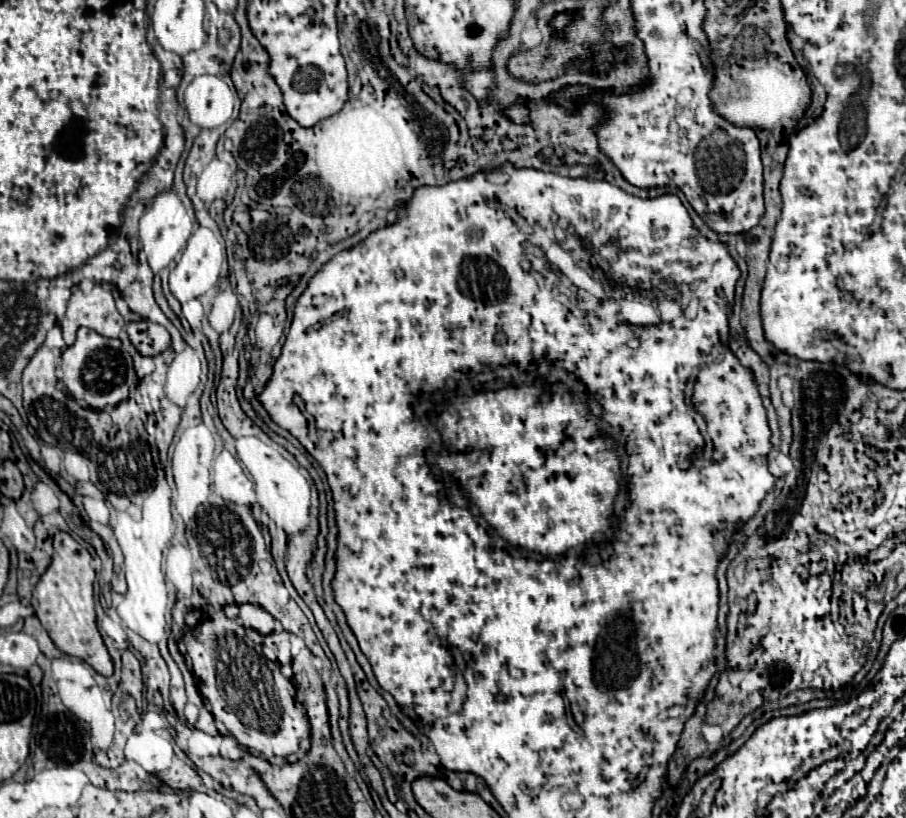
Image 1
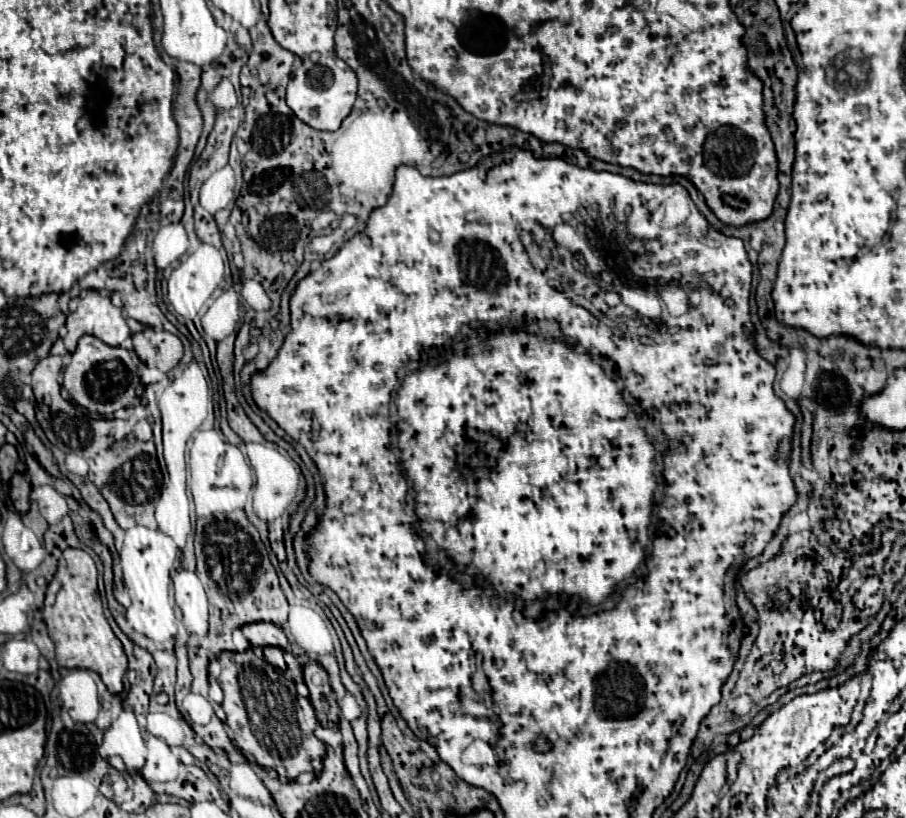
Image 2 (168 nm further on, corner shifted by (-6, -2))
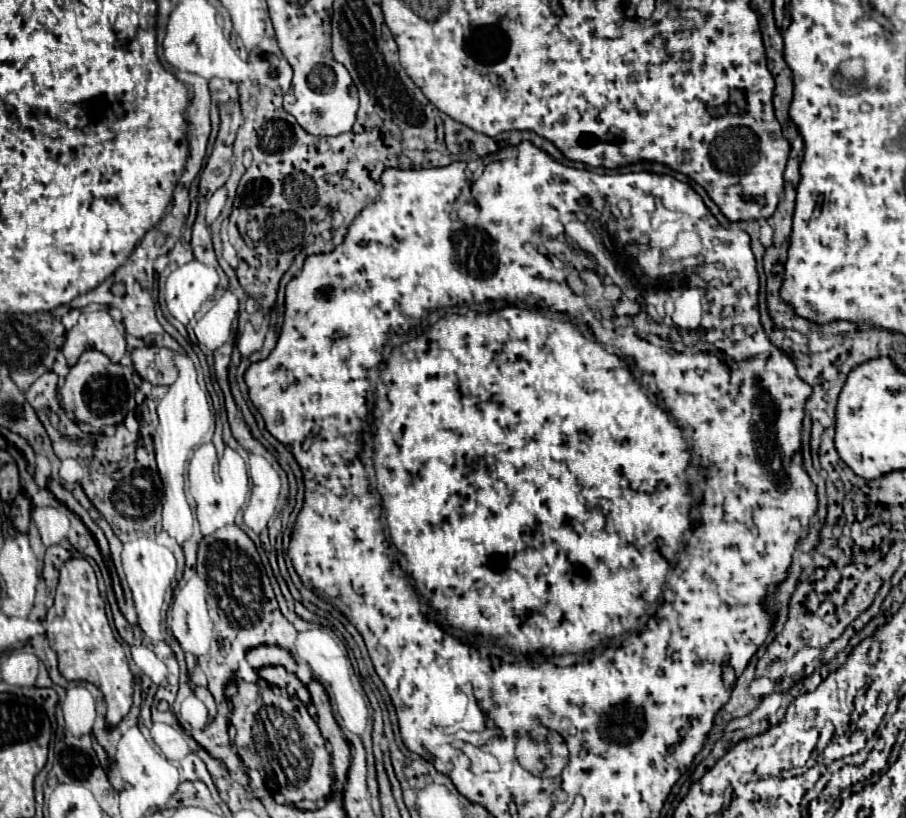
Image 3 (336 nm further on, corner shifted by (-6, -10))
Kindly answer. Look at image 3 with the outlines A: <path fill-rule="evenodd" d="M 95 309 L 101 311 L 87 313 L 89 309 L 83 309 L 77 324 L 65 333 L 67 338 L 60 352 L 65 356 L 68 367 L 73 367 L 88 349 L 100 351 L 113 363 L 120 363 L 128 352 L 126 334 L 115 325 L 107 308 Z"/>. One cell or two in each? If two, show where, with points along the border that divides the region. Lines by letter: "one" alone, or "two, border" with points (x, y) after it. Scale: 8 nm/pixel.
A: one

